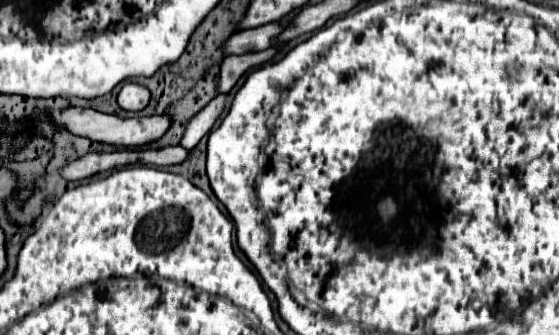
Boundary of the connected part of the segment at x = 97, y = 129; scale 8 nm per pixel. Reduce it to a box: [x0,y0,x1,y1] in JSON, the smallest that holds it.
[53,107,171,147]

